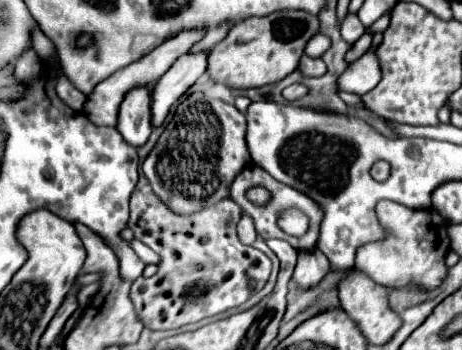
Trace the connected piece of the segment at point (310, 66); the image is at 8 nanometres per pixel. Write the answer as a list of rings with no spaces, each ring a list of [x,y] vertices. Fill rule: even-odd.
[[[303,56],[303,58],[301,58],[299,70],[301,70],[305,76],[323,76],[323,74],[327,72],[325,62],[323,62],[321,58],[309,58],[309,56]]]

